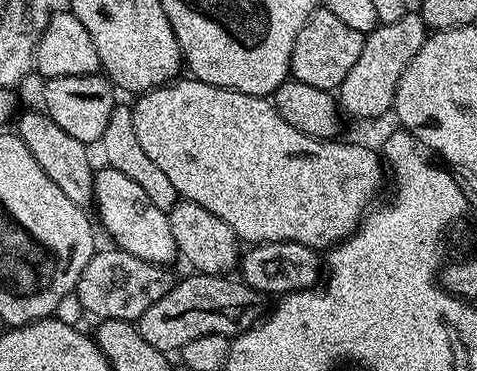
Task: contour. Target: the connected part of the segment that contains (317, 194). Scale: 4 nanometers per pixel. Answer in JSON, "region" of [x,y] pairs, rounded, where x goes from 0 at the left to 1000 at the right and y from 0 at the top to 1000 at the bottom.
{"region":[[[375,208],[361,224],[346,224],[342,235],[300,245],[283,267],[289,270],[277,278],[277,318],[285,348],[285,380],[294,380],[294,402],[302,402],[302,412],[310,412],[310,423],[321,439],[348,469],[352,488],[361,488],[361,499],[369,499],[373,528],[436,563],[436,574],[453,574],[453,585],[461,585],[461,596],[470,596],[470,606],[478,606],[478,617],[486,617],[509,658],[621,650],[629,660],[646,660],[660,671],[706,666],[711,655],[725,652],[740,633],[769,577],[771,561],[786,544],[786,539],[782,542],[784,523],[790,520],[792,501],[801,493],[801,461],[805,472],[805,439],[786,399],[782,407],[780,399],[757,396],[751,385],[709,385],[711,380],[654,369],[646,358],[604,337],[604,326],[595,326],[595,315],[587,315],[587,305],[564,264],[436,229],[405,208]]]}

